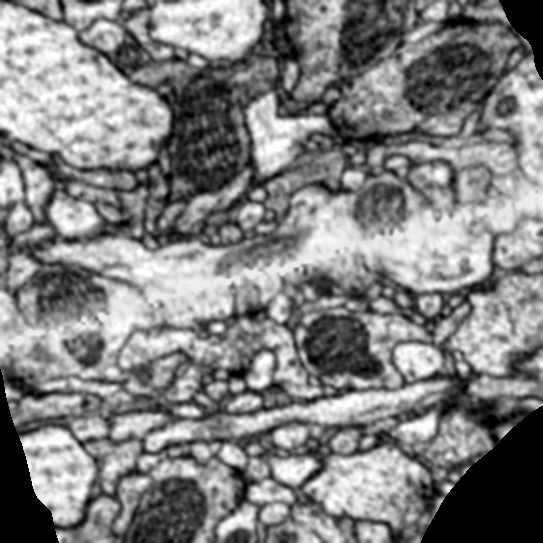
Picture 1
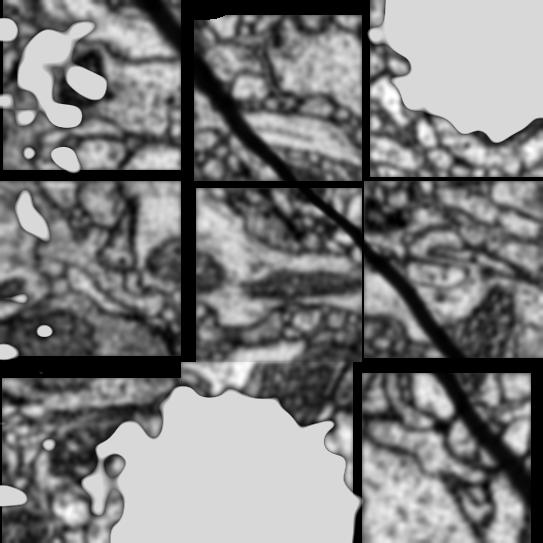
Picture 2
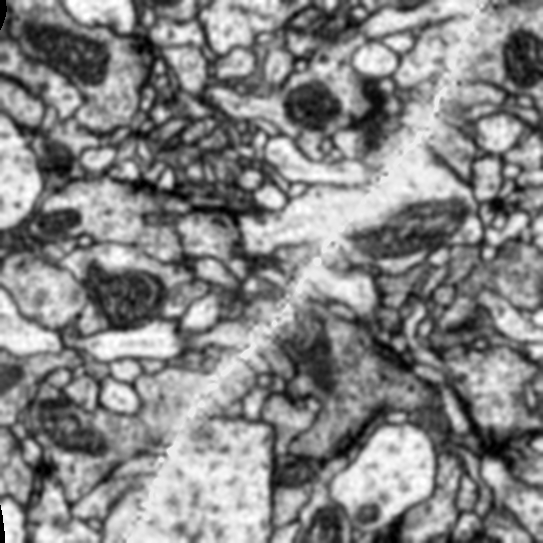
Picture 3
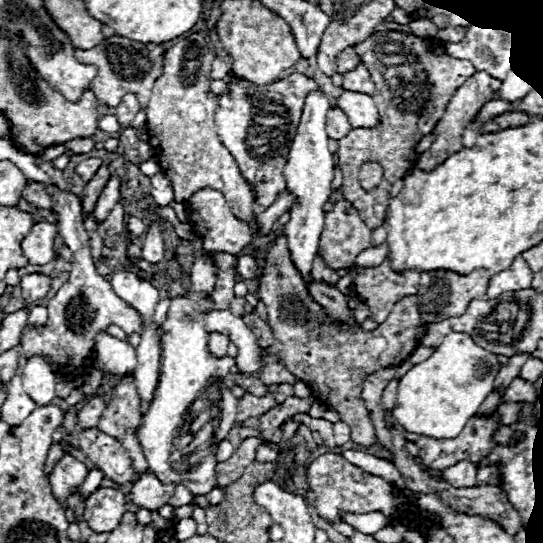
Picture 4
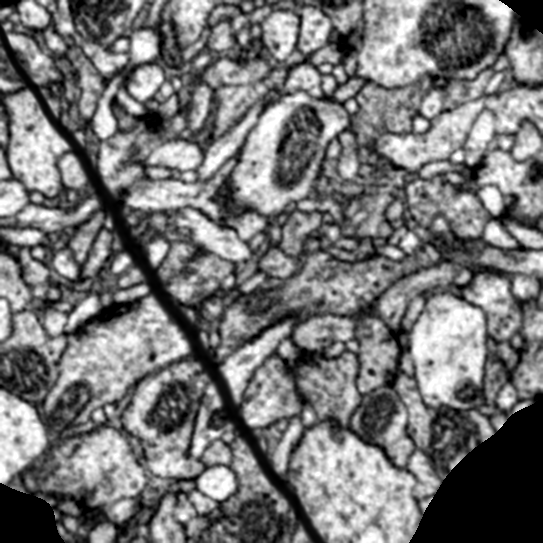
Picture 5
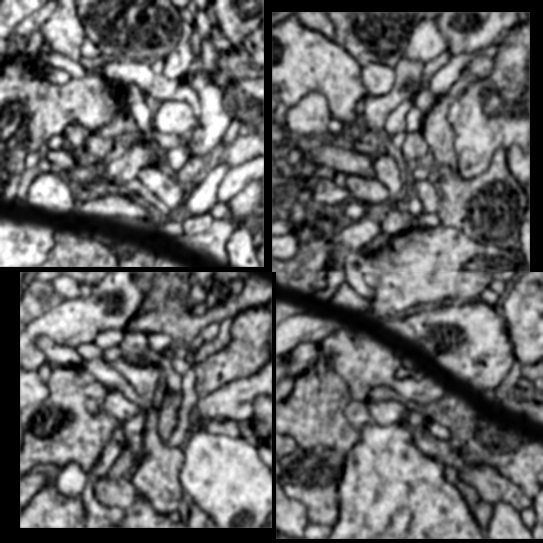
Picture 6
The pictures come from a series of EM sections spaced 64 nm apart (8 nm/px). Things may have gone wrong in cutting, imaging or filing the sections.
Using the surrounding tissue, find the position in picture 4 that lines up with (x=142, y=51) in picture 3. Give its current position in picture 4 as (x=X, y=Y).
(x=21, y=150)

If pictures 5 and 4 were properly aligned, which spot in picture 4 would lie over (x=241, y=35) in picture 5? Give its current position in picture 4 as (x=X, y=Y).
(x=81, y=480)

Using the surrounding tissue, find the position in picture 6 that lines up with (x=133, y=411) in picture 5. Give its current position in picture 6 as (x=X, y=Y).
(x=473, y=307)

